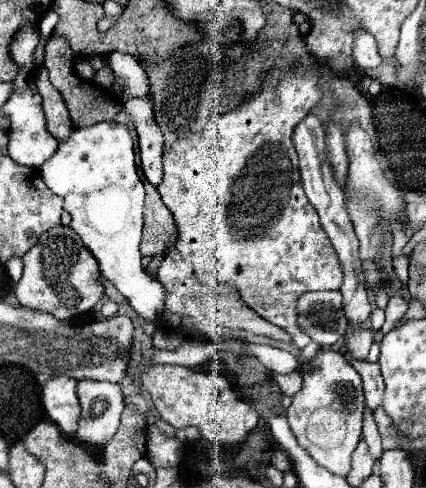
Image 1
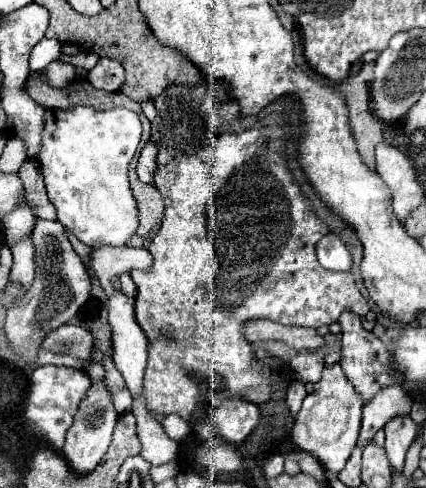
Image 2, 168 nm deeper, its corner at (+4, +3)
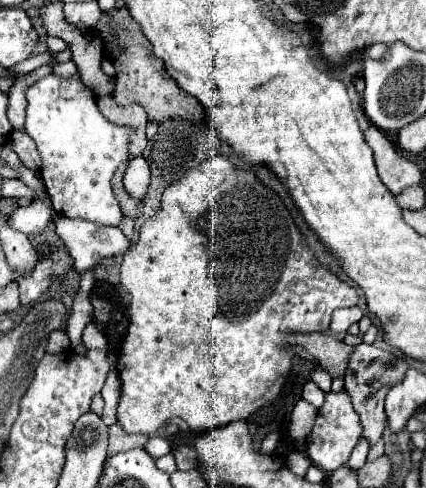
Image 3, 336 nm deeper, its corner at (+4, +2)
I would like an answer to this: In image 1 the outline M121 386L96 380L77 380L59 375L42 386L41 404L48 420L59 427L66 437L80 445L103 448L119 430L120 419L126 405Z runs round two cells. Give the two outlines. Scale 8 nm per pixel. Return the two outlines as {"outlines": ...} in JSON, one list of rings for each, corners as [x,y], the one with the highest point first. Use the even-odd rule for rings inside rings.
{"outlines":[[[[59,375],[42,386],[41,404],[48,420],[59,427],[66,437],[73,438],[77,430],[81,405],[76,391],[77,380]]],[[[79,380],[76,387],[81,405],[81,414],[73,440],[80,445],[103,448],[119,430],[120,419],[126,405],[124,393],[117,383],[96,380]]]]}

